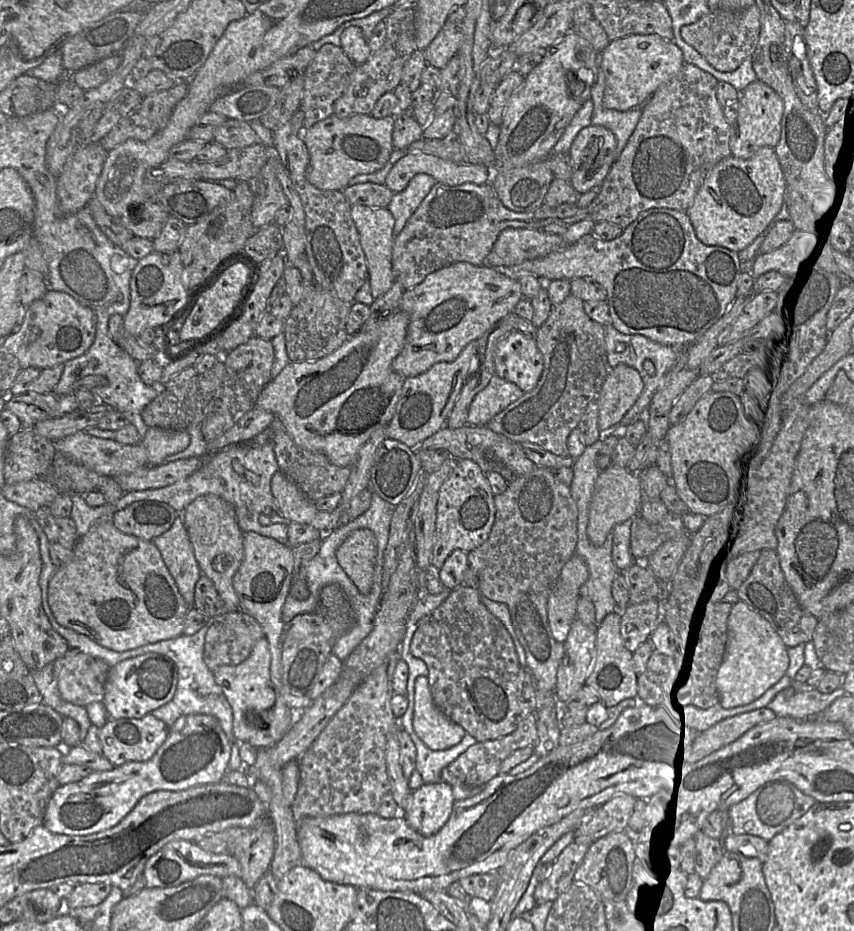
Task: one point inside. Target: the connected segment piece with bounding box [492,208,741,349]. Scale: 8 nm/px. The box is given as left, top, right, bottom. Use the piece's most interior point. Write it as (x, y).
(661, 282)

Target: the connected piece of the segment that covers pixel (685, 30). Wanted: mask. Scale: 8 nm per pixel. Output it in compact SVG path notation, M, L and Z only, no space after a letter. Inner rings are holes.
M754 3L741 11L711 10L697 22L683 26L681 36L715 69L731 72L753 54L758 43L760 27L760 11Z

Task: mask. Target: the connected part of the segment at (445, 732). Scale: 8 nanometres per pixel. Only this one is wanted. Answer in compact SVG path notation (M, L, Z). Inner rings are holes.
M420 676L415 682L412 725L415 734L433 751L448 750L457 745L466 735L462 726L450 720L435 706L427 676Z

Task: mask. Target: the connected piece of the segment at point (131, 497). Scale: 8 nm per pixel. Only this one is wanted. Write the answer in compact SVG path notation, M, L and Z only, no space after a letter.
M201 424L185 429L190 435L189 446L176 454L165 458L165 463L191 457L205 457L203 465L188 477L158 489L125 492L115 503L106 503L100 507L91 507L85 501L85 495L71 494L72 511L70 517L74 520L79 538L84 536L92 525L102 517L113 517L114 514L130 504L142 500L156 500L170 505L176 512L185 511L186 507L197 497L214 494L228 502L235 510L238 525L246 532L256 532L262 536L273 538L281 543L287 543L288 524L272 524L263 526L259 517L265 508L271 508L281 516L280 508L271 491L271 481L279 466L275 457L273 444L236 444L221 449L215 454L207 454L208 442L204 439Z

